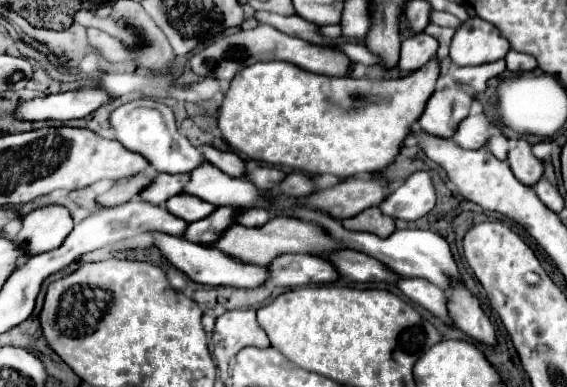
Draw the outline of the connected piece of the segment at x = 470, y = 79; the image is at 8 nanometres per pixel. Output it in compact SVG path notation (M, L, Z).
M500 59L496 63L486 63L486 65L478 65L478 67L456 67L452 77L458 83L470 85L476 93L484 93L488 79L498 77L504 69L506 69L506 61Z

